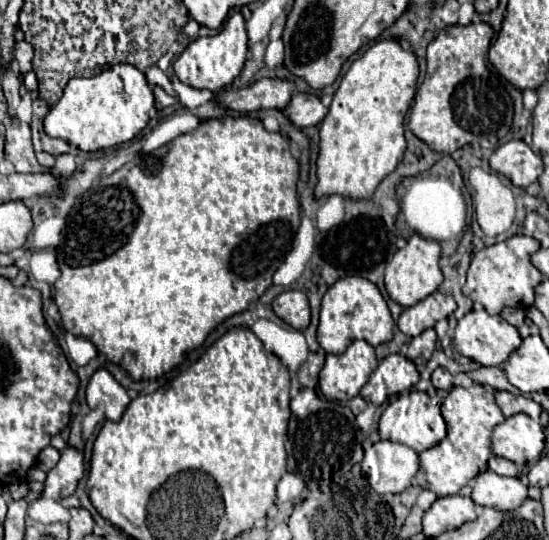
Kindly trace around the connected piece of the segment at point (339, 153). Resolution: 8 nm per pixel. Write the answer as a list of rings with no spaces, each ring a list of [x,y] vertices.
[[[396,37],[376,41],[358,57],[340,81],[330,103],[332,113],[320,123],[318,185],[314,195],[340,193],[352,199],[370,199],[378,183],[396,169],[406,150],[404,119],[418,81],[418,59]]]

